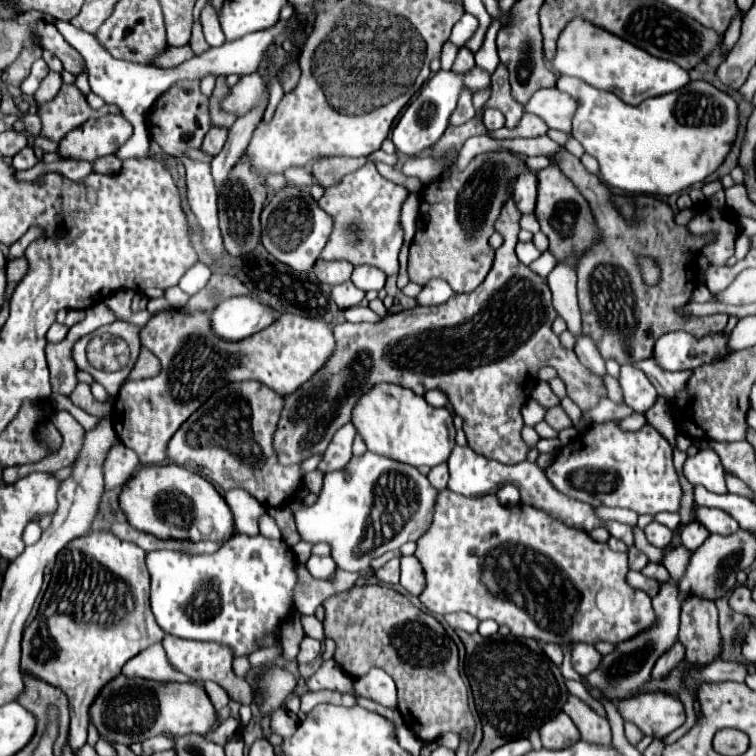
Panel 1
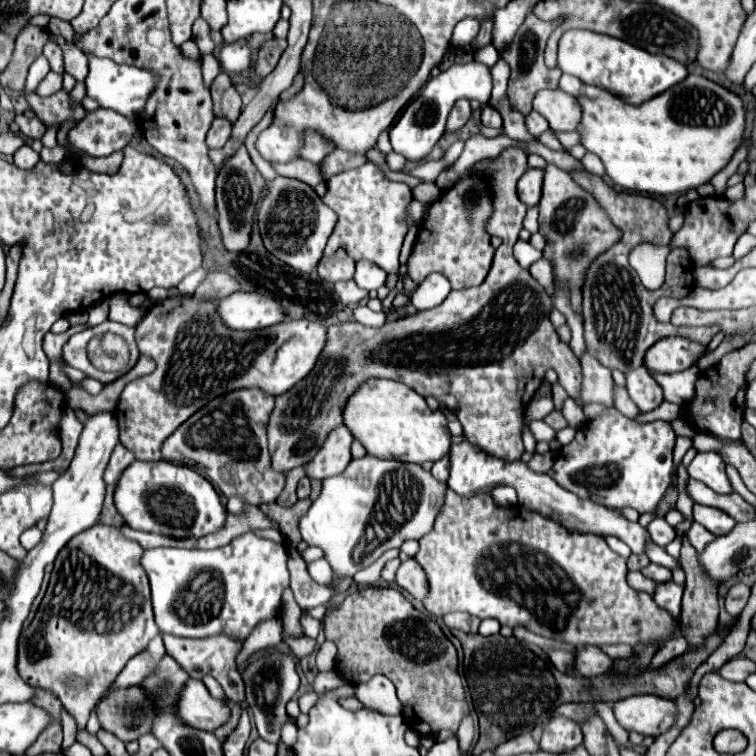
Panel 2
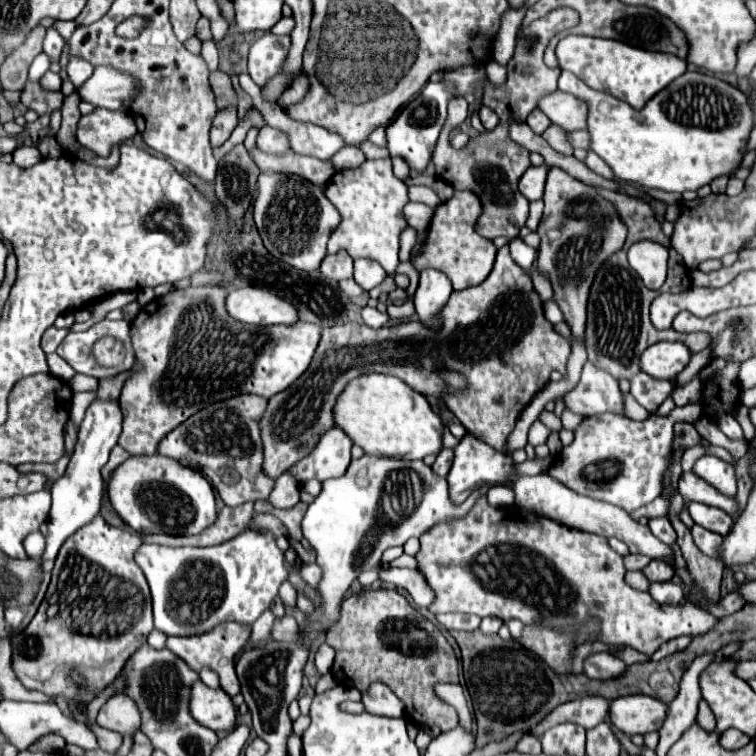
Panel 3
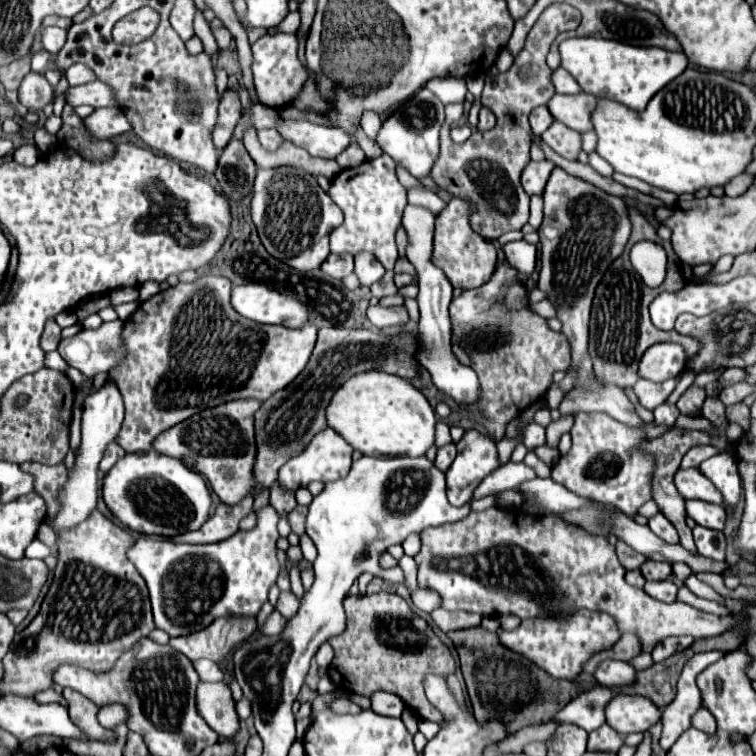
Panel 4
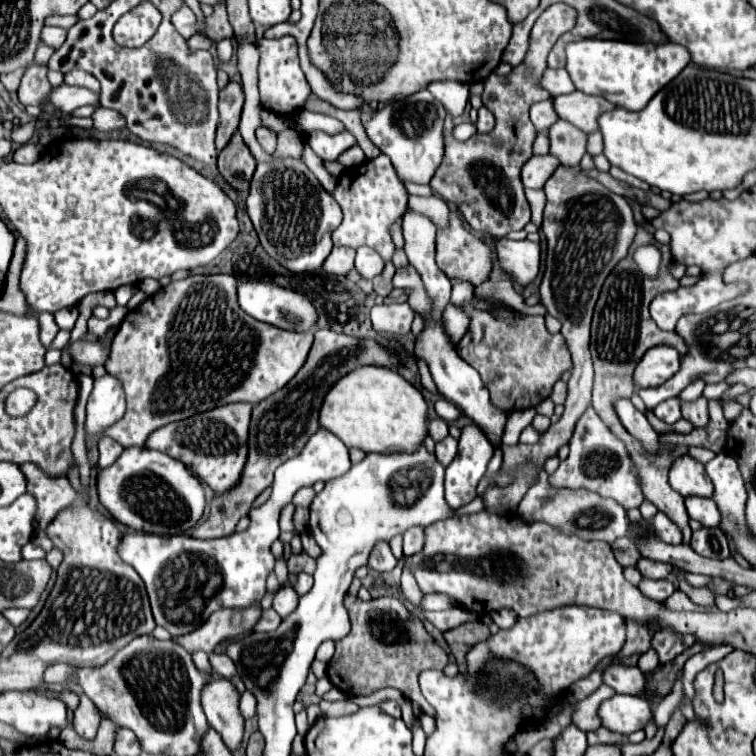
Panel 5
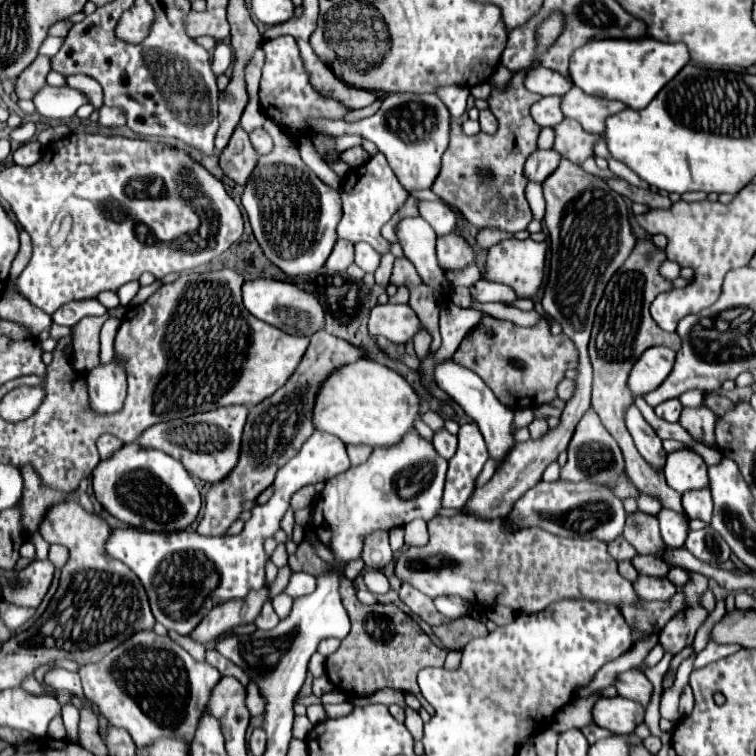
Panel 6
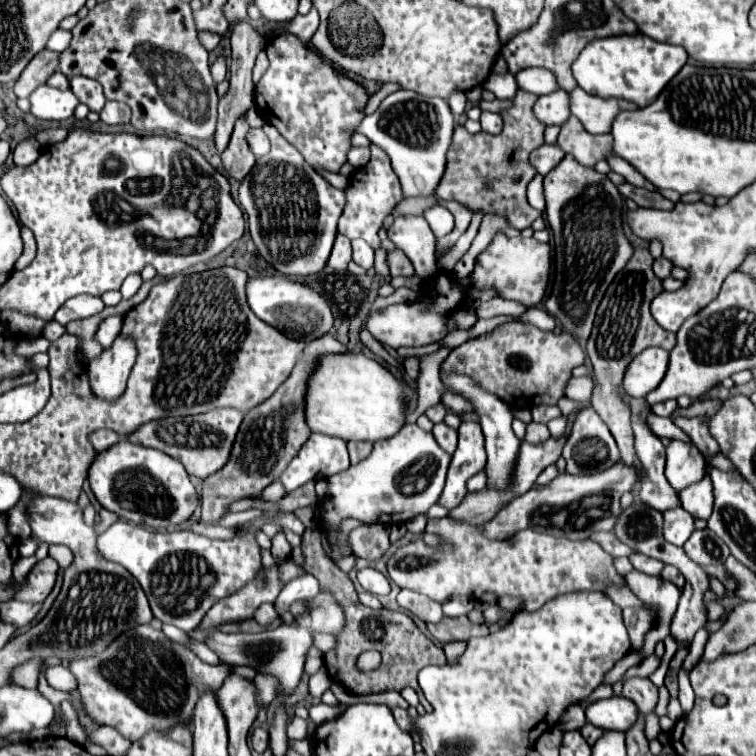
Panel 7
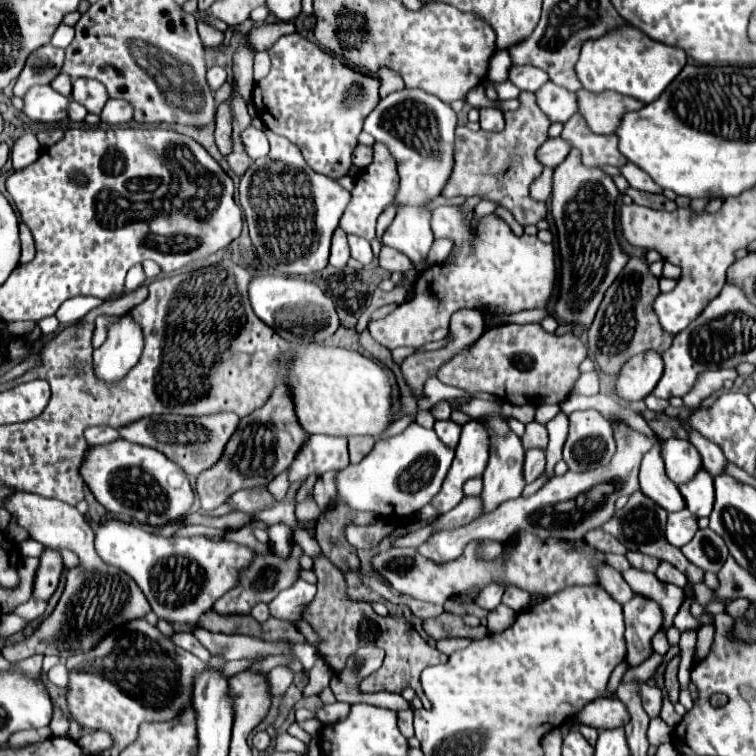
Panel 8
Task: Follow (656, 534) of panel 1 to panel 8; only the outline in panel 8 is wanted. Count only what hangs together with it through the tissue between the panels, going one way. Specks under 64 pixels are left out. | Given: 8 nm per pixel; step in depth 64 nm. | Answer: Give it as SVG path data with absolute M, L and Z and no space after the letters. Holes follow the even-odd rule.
M686 508L668 514L668 524L666 524L668 542L674 546L684 546L686 542L690 542L698 530L696 522L698 522L696 516L692 512L688 512Z

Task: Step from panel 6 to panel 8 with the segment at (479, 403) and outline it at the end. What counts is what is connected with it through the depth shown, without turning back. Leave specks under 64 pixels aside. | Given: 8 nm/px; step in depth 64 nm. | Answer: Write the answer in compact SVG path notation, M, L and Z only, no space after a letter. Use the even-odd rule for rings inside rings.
M490 412L484 416L484 426L488 428L488 436L490 436L490 460L488 466L484 470L484 490L482 490L482 500L486 504L484 512L492 512L494 508L498 508L498 504L516 498L522 494L522 488L526 486L524 478L522 478L522 462L524 462L524 448L520 438L510 432L508 426L508 418L502 412Z

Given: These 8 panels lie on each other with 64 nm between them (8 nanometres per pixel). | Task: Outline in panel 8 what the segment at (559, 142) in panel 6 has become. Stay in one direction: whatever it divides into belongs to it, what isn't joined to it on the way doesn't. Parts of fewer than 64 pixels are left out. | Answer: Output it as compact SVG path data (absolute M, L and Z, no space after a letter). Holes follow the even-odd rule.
M574 114L562 130L562 140L566 140L572 148L576 148L582 156L582 164L586 166L622 166L626 164L624 156L618 152L618 138L614 134L610 136L598 136L590 132L584 118L580 114Z

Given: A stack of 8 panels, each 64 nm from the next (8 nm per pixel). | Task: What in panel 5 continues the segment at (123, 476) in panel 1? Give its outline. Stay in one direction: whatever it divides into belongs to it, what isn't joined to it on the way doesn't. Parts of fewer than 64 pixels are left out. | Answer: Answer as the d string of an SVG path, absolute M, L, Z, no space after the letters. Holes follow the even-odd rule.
M104 438L100 444L98 444L98 448L100 448L100 458L98 458L98 468L108 468L108 466L112 466L116 460L118 460L118 456L122 454L122 446L118 444L118 442L114 442L112 438Z

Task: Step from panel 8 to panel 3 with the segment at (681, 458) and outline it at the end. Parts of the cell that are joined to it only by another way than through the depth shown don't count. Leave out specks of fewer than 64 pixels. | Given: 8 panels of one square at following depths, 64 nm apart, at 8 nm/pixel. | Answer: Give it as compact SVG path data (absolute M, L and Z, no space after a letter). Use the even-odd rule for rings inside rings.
M694 472L682 474L682 478L678 482L678 492L686 502L702 502L702 504L708 504L708 506L716 506L716 508L722 508L724 512L728 512L730 516L736 516L738 512L742 512L736 498L720 494L708 482L698 478Z

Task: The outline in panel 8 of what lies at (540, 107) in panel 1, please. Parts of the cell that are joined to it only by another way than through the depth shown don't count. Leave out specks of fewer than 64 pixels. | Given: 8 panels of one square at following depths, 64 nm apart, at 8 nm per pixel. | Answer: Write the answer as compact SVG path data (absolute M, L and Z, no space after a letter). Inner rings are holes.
M578 90L578 114L586 120L588 128L596 134L612 134L626 110L640 110L644 104L620 96L616 92L592 94L588 90Z

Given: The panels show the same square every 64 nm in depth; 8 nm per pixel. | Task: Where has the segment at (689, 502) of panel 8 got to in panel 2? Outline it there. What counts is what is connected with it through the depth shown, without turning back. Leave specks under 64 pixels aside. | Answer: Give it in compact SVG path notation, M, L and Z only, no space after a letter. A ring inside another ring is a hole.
M694 504L694 520L698 524L702 524L704 528L708 528L716 536L728 534L736 526L734 518L730 518L726 512L718 510L718 508L702 506L702 504Z

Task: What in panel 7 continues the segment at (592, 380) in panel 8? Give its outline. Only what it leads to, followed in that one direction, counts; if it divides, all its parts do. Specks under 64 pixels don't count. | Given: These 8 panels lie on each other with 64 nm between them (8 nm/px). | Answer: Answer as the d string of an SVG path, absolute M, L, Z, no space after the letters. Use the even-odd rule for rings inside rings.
M582 376L582 378L572 378L568 380L564 388L564 396L570 400L588 400L592 394L592 376Z

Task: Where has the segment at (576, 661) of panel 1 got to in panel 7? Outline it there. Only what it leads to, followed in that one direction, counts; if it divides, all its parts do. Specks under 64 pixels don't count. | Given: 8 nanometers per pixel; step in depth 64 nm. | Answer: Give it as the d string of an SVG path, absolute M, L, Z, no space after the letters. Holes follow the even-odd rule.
M628 678L622 688L622 696L636 702L638 710L646 716L658 702L658 688L648 678Z

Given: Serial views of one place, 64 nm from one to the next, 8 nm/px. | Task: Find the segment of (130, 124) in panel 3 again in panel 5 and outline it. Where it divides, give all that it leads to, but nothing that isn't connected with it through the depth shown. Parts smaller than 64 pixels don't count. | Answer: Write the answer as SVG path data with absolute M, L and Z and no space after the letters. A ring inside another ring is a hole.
M98 106L96 112L92 114L94 120L94 130L98 132L114 132L114 130L122 130L126 128L126 120L120 112L114 112L112 108L104 108Z

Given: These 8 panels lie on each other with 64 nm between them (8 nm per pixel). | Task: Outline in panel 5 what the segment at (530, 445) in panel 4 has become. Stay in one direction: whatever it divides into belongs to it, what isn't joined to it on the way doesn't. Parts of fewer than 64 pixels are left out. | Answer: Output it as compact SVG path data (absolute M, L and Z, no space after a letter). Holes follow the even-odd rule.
M526 426L520 434L520 442L522 444L536 444L540 440L540 436L542 436L542 432L538 432L534 426Z

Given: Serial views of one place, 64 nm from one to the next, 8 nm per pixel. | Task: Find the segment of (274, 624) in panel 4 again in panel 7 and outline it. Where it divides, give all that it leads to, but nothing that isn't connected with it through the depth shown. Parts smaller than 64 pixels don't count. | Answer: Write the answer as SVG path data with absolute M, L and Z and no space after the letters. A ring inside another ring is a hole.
M262 604L262 608L258 608L256 614L254 614L254 620L260 626L270 626L276 618L278 618L278 614L276 614L276 610L274 610L272 604Z

